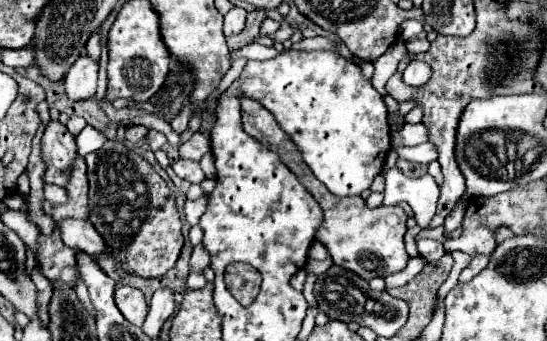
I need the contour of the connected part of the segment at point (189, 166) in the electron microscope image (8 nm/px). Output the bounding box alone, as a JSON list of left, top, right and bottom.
[172,159,206,183]

